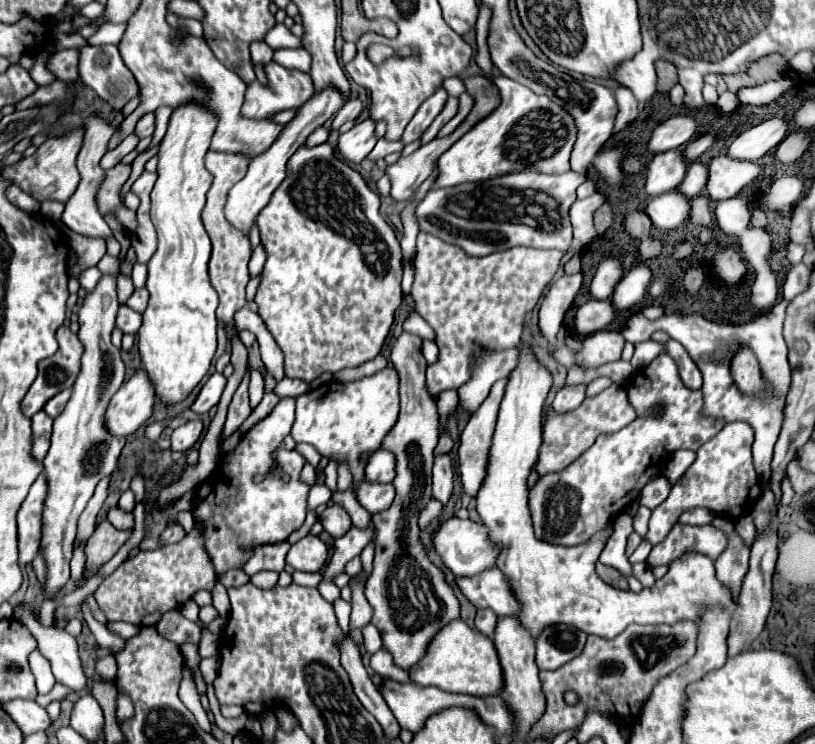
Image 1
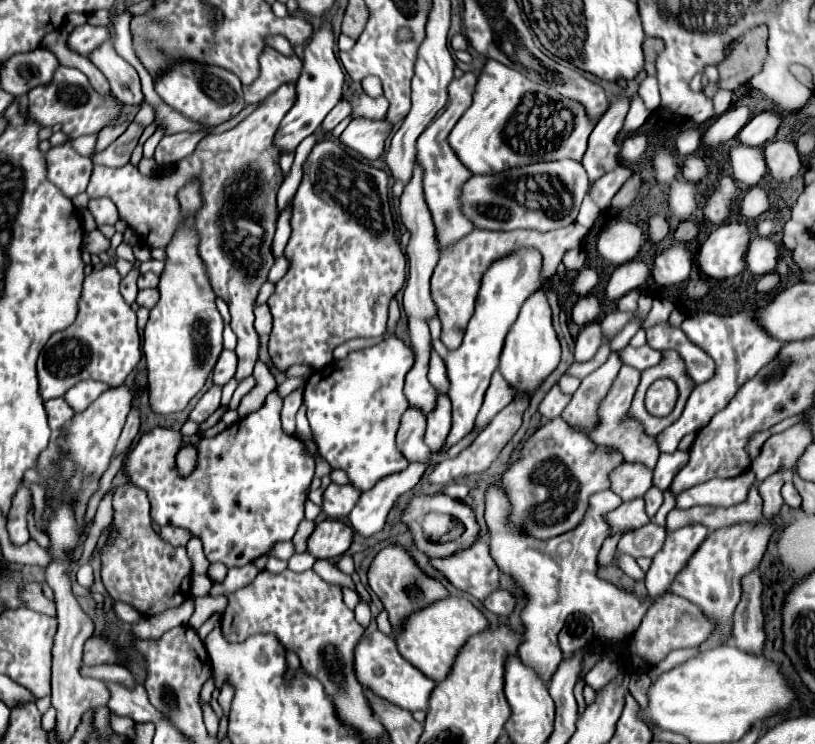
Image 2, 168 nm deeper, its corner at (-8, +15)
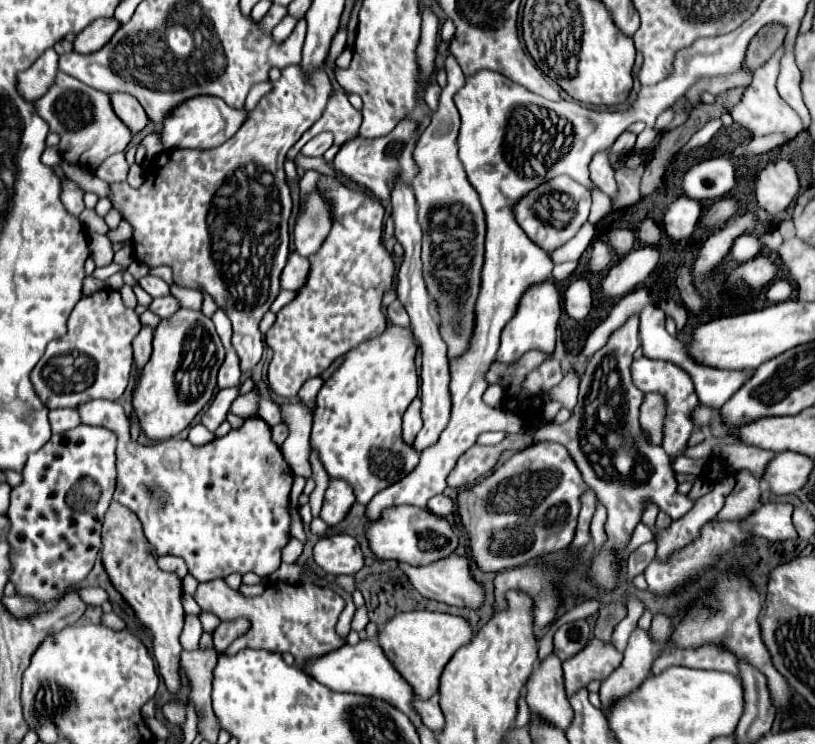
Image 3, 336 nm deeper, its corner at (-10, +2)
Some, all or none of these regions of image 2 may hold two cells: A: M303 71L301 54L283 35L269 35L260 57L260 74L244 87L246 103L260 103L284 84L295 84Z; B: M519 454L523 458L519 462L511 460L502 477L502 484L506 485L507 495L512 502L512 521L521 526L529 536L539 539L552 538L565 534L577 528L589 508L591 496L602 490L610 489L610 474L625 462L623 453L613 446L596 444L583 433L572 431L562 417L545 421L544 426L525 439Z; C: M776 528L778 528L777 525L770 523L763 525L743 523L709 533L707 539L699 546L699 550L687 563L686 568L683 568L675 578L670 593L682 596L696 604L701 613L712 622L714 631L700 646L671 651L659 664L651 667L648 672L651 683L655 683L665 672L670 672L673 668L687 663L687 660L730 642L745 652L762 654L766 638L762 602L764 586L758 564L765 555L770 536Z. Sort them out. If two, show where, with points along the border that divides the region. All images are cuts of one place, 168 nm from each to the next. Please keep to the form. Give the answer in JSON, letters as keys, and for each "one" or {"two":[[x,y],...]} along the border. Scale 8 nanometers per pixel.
{"A":{"two":[[266,46],[274,47],[284,55],[295,53]]},"B":"one","C":{"two":[[757,567],[755,566],[739,580],[741,593],[732,616],[731,641]]}}

